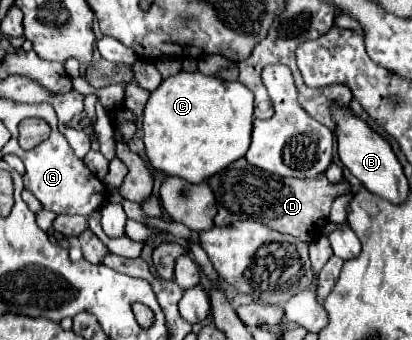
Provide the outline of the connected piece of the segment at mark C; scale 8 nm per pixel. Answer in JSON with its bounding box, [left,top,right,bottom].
[143,72,253,182]

